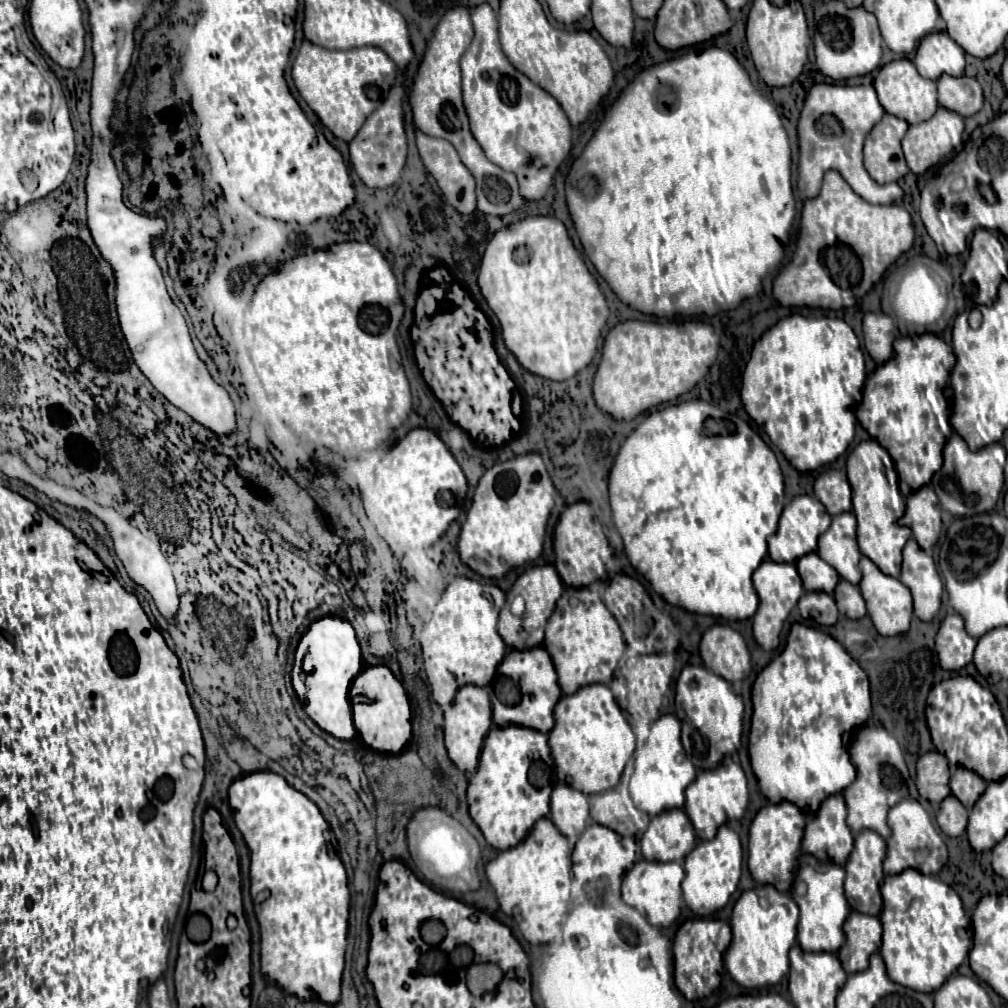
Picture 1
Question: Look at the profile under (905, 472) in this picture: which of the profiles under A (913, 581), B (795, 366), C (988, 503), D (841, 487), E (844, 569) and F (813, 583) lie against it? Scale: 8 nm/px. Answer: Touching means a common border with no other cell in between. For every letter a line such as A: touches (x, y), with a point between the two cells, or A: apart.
A: apart
B: touches (860, 399)
C: touches (942, 458)
D: apart
E: apart
F: apart

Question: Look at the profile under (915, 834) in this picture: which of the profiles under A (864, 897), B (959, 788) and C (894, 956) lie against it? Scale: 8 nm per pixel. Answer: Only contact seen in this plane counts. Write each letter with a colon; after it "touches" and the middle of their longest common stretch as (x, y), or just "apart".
A: touches (885, 858)
B: apart
C: touches (913, 869)

